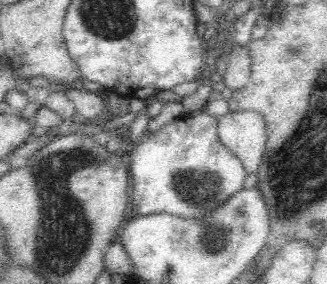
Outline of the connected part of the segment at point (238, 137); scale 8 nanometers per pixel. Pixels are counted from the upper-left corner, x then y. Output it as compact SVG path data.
M240 109L222 115L218 131L226 145L242 157L248 174L257 173L270 138L270 127L261 110Z

